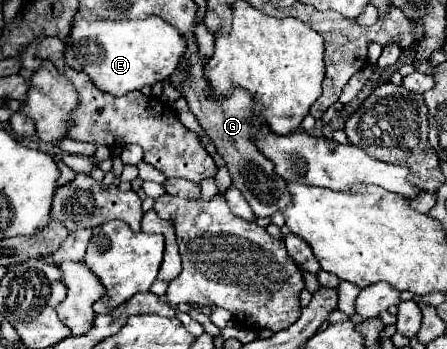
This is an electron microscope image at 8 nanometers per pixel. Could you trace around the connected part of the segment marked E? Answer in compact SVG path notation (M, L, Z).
M158 16L146 20L84 20L76 18L72 32L66 38L64 60L70 68L82 70L106 94L124 96L132 90L152 86L168 80L176 70L182 52L186 50L184 38L174 26Z

